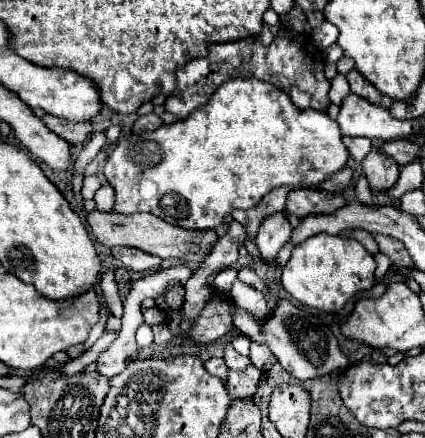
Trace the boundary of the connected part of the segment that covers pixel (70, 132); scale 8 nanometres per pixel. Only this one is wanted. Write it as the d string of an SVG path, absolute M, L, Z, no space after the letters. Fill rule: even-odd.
M44 115L42 121L52 133L66 139L68 143L84 143L88 139L88 135L92 133L90 123L70 123L68 119L54 117L54 115Z

